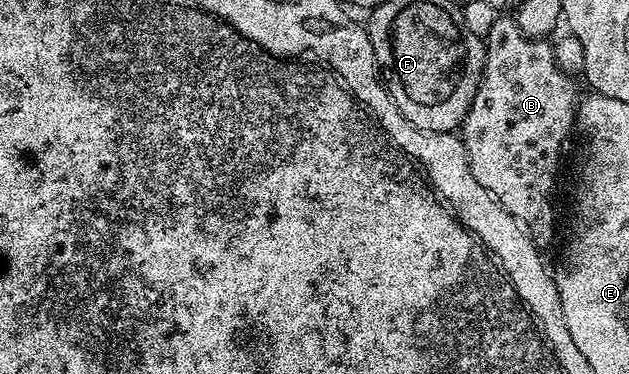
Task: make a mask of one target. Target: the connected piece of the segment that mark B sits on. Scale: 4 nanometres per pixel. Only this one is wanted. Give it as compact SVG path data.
M499 16L486 43L486 63L476 96L460 127L472 176L528 231L539 247L554 238L554 185L562 145L575 129L580 93L558 67L549 41L526 38L517 21Z

